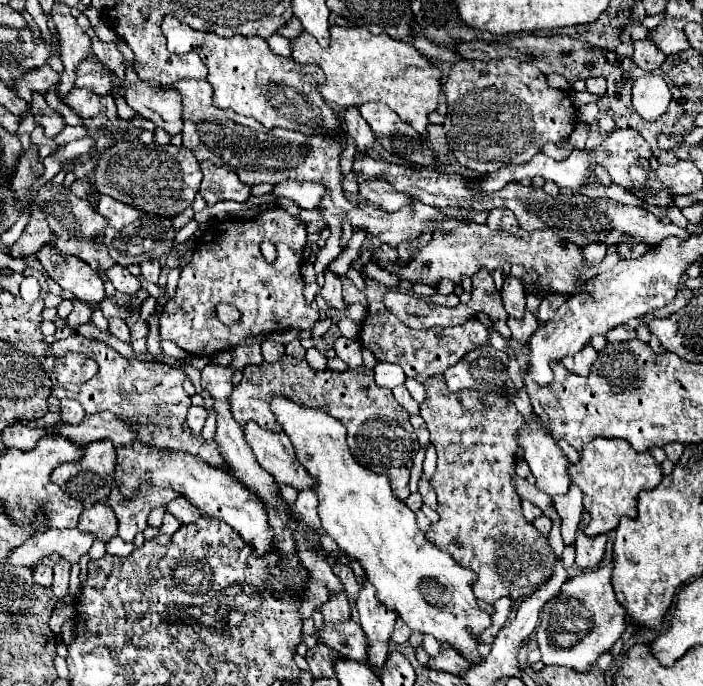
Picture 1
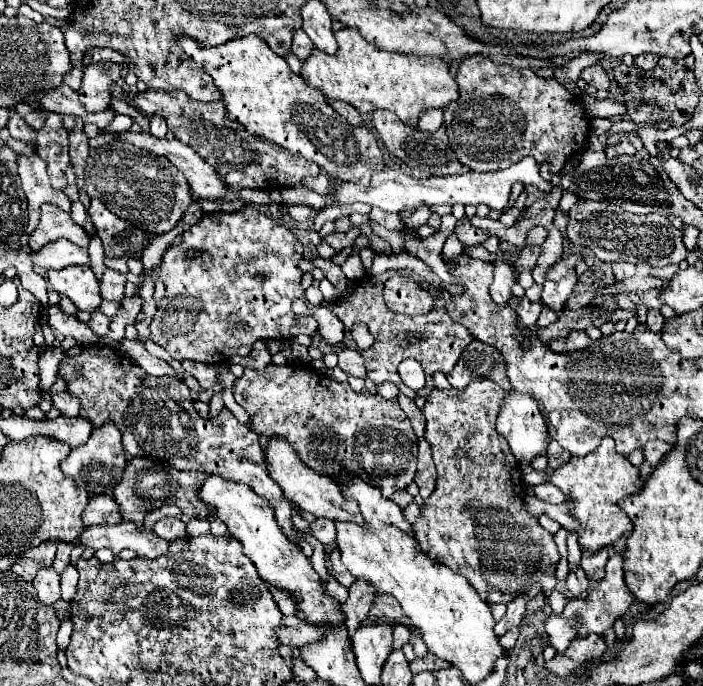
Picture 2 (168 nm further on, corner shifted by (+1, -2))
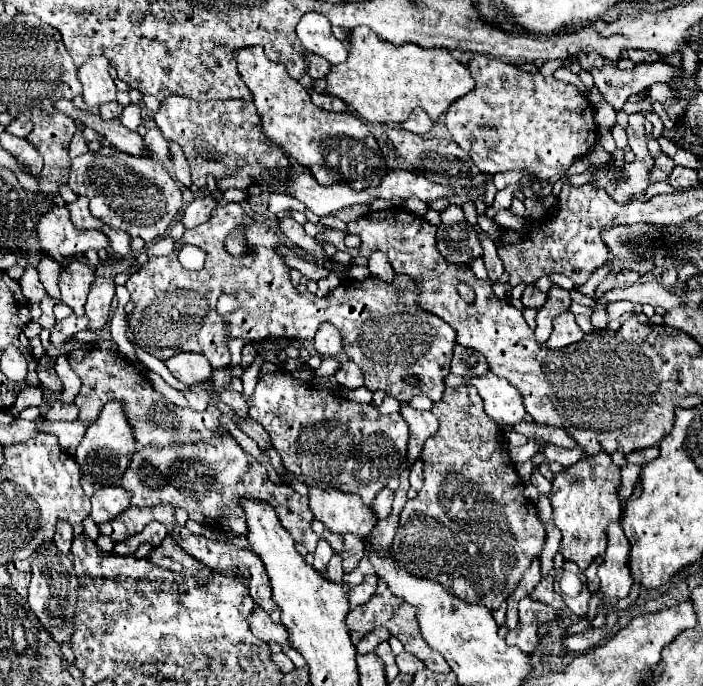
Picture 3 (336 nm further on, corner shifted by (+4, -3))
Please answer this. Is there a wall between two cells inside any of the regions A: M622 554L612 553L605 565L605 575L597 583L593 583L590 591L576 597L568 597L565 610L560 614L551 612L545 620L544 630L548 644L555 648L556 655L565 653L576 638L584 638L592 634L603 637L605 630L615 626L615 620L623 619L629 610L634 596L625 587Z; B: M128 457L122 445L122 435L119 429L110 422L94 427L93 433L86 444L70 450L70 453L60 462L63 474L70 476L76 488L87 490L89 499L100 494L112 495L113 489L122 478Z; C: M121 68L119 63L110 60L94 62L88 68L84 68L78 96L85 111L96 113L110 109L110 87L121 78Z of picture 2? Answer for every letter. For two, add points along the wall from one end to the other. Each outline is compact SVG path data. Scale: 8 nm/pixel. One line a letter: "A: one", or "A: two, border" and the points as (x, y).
A: one
B: one
C: one

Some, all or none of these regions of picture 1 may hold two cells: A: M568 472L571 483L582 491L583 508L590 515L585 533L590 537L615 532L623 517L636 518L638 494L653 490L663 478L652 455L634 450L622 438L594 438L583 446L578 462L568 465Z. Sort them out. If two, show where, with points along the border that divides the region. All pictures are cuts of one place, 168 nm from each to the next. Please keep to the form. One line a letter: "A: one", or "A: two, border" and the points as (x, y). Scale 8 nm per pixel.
A: one

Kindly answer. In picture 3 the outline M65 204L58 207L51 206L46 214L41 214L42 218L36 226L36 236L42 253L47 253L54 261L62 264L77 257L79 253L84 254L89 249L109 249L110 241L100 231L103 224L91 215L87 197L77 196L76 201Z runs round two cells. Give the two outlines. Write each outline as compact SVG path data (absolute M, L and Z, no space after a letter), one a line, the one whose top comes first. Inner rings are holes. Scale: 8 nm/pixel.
M77 196L76 201L65 204L75 228L80 230L101 229L103 224L91 215L89 200L86 196Z
M65 205L51 206L41 217L36 226L36 236L42 253L47 253L59 264L89 249L109 249L110 241L100 230L75 228Z

